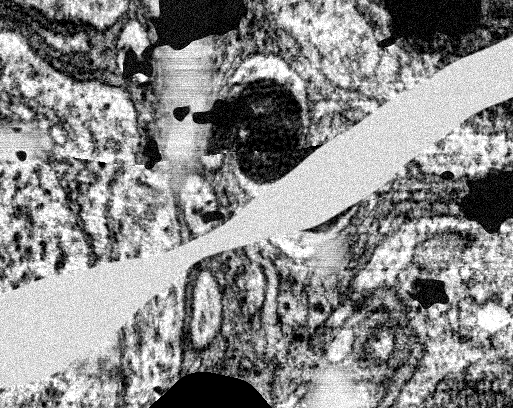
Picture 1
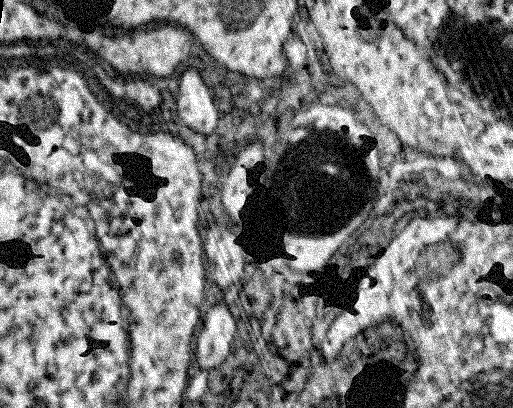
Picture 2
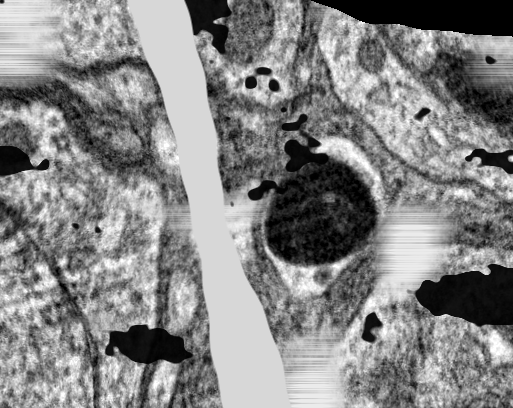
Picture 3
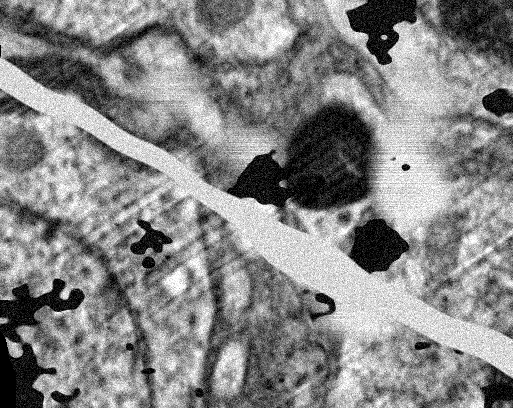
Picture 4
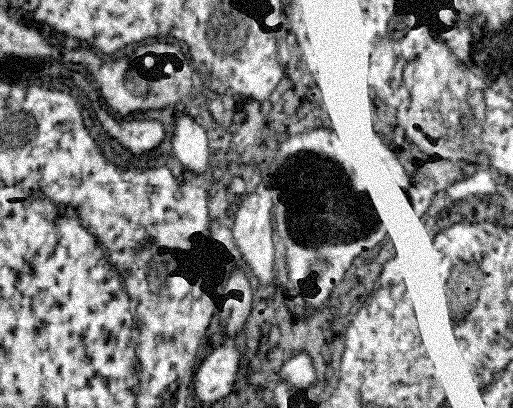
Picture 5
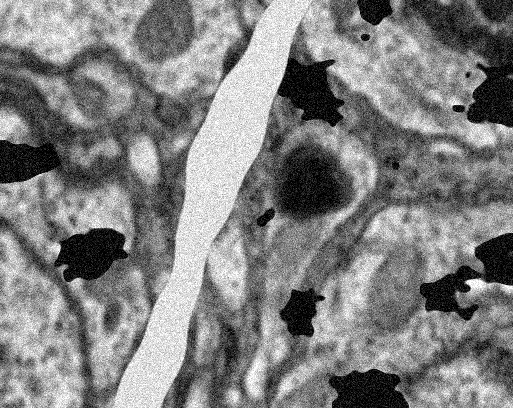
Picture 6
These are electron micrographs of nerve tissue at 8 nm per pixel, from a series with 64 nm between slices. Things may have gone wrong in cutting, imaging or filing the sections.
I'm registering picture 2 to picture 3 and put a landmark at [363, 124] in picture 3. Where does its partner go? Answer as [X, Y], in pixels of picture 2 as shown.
[362, 98]

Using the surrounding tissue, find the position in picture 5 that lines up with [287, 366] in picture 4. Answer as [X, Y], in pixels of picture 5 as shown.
[282, 372]

